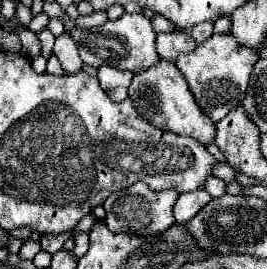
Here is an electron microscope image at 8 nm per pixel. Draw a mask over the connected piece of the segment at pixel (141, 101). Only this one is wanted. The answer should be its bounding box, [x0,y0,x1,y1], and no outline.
[129,59,215,147]

